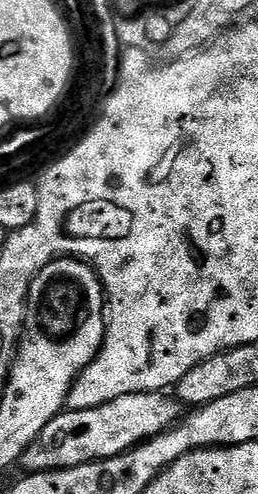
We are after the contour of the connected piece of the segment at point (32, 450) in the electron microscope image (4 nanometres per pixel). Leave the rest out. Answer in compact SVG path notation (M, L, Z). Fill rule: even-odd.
M161 391L129 393L89 407L67 408L36 435L28 451L24 451L21 468L26 468L27 474L47 473L50 469L71 469L89 461L103 461L127 453L135 445L160 436L183 416L183 406L170 397L165 397Z

